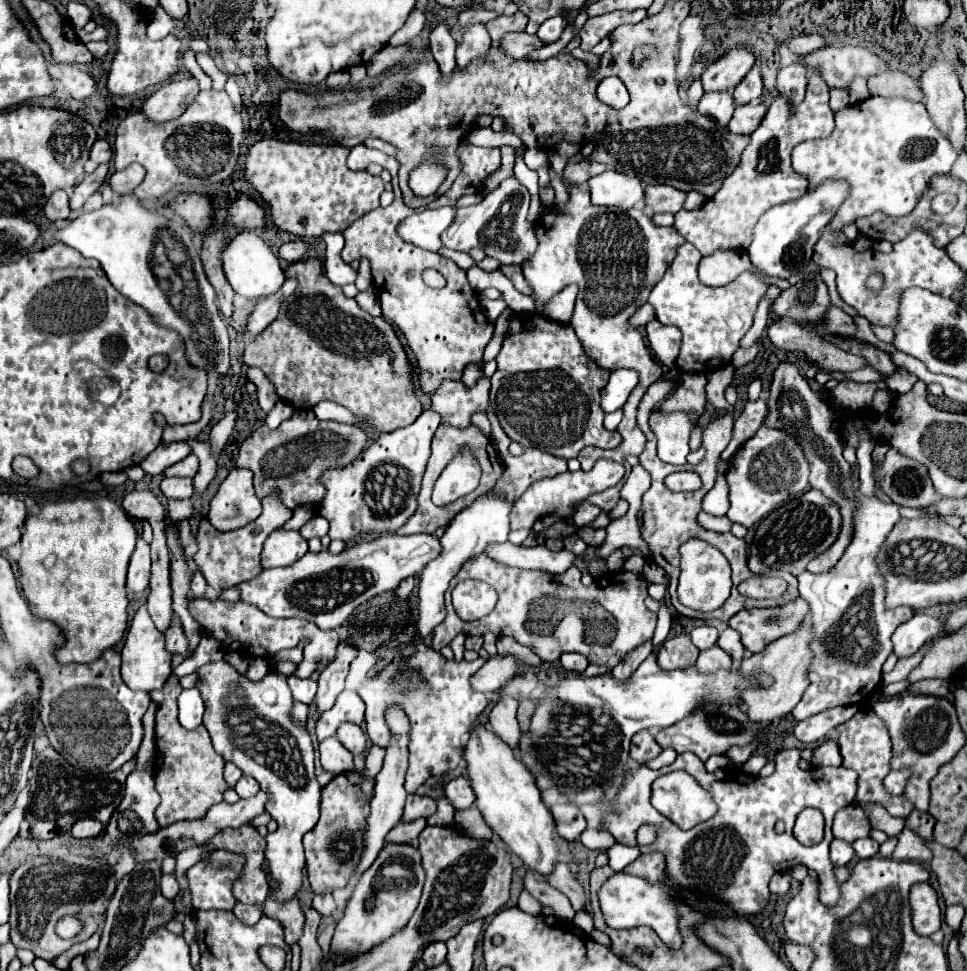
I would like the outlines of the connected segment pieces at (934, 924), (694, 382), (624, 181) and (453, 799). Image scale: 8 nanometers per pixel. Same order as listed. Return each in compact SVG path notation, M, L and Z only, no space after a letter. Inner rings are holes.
M915 884L911 888L911 908L913 908L913 928L917 934L931 936L941 928L939 900L931 884Z
M683 372L677 388L661 402L663 412L685 410L693 416L703 414L705 408L705 384L708 380L705 374Z
M607 170L599 176L589 178L591 202L595 206L615 206L629 210L635 202L643 198L641 180L635 176L625 176L617 170Z
M465 776L453 778L447 786L445 786L445 798L453 804L455 810L463 810L469 808L475 802L475 794L471 790L471 784Z

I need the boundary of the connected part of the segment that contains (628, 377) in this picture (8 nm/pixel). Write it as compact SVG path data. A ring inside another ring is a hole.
M629 368L613 370L607 386L601 392L601 408L605 412L613 412L613 410L621 408L627 402L631 390L637 386L637 382L639 382L639 378L637 378L635 370L629 370Z

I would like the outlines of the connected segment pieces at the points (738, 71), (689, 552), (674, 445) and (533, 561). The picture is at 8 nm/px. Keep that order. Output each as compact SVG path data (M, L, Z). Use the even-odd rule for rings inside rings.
M735 46L731 48L721 60L713 62L703 74L703 90L733 90L741 78L753 68L755 56L747 46Z
M689 540L679 550L681 550L681 578L677 592L681 604L701 612L709 612L723 606L731 592L731 568L727 558L717 548L709 546L703 540Z
M653 410L649 416L649 426L657 436L659 458L669 464L685 464L685 456L689 454L685 416L671 416L661 414L661 410Z
M503 542L503 544L491 544L485 554L497 562L505 562L509 566L517 566L517 568L525 568L525 570L543 570L543 572L565 572L569 570L569 566L575 564L577 554L569 552L569 550L549 550L543 544L531 546L531 548L523 548L523 546L515 546L511 542Z

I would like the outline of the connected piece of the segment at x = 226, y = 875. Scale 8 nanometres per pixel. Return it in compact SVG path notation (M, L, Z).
M215 852L209 862L197 862L187 870L189 890L195 910L233 910L233 880L243 870L243 856L231 852Z

